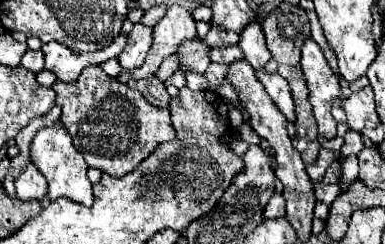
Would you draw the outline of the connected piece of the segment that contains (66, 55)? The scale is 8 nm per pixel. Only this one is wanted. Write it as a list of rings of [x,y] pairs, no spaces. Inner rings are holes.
[[[119,35],[115,39],[115,43],[111,43],[107,49],[95,51],[95,53],[77,53],[61,43],[55,43],[55,41],[47,43],[41,47],[45,53],[45,69],[53,71],[59,81],[75,83],[85,67],[101,65],[103,61],[117,57],[117,53],[123,51],[125,39],[127,39],[127,35]]]

